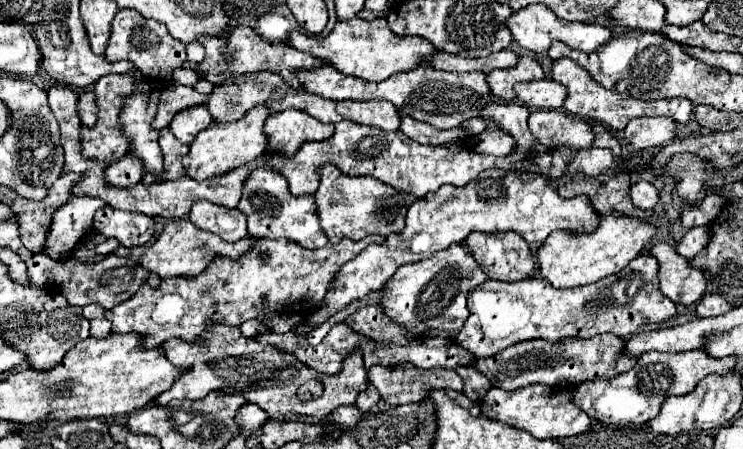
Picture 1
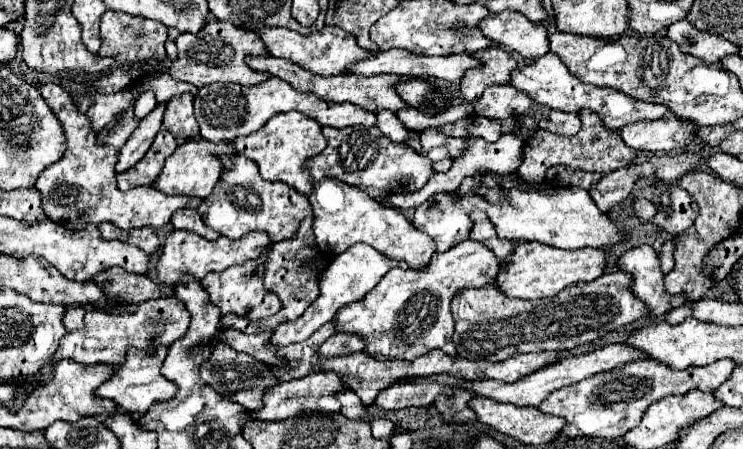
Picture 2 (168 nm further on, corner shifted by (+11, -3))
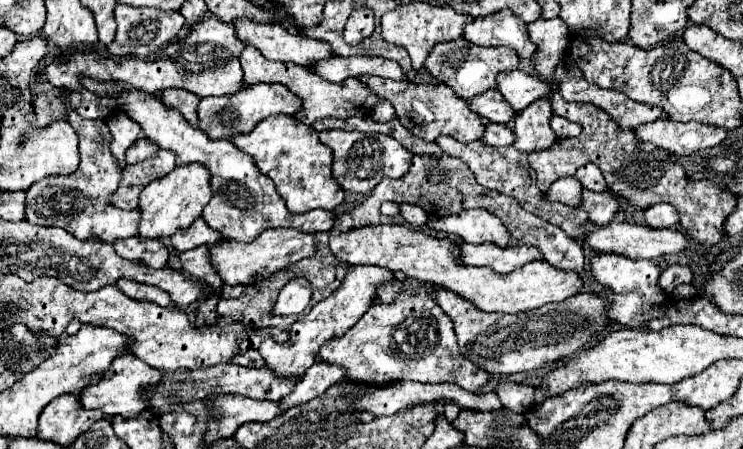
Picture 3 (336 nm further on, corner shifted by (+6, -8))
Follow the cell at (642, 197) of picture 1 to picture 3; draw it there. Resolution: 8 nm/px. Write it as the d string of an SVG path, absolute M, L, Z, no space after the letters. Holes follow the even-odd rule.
M655 204L645 210L645 222L651 228L671 228L679 222L679 216L669 204Z

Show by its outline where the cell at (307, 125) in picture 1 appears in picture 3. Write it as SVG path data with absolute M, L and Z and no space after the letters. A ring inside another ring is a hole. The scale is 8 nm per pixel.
M271 116L257 124L253 132L237 134L233 144L253 156L259 170L275 182L279 196L291 212L307 212L313 208L335 210L343 202L345 192L331 178L331 148L319 142L319 132L313 126L299 122L295 116Z

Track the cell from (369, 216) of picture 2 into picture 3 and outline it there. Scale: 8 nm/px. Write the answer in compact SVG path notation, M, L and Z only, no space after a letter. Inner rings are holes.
M379 224L379 226L357 226L329 238L329 248L335 258L349 264L375 264L389 270L401 272L409 278L417 278L441 288L453 290L477 308L485 312L527 312L541 308L549 302L561 302L583 290L583 278L573 270L561 270L547 260L533 260L513 270L511 274L497 274L491 268L459 266L459 248L453 248L447 238L433 238L407 224Z

